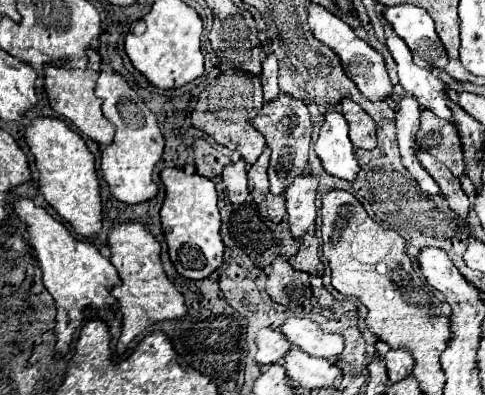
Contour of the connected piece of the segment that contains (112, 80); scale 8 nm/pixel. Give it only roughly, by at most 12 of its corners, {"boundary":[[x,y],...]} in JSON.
{"boundary":[[118,72],[96,96],[116,126],[102,174],[124,204],[158,194],[156,116]]}

